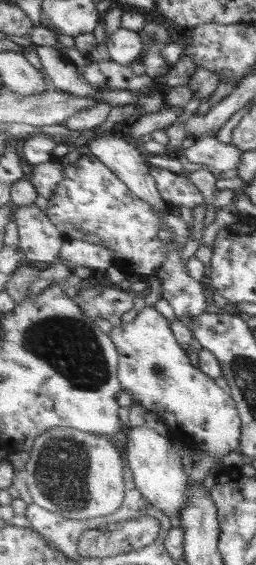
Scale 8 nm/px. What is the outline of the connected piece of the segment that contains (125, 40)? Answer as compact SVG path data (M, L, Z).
M121 27L111 35L107 48L114 62L131 66L137 62L135 60L143 56L146 43L141 34Z

